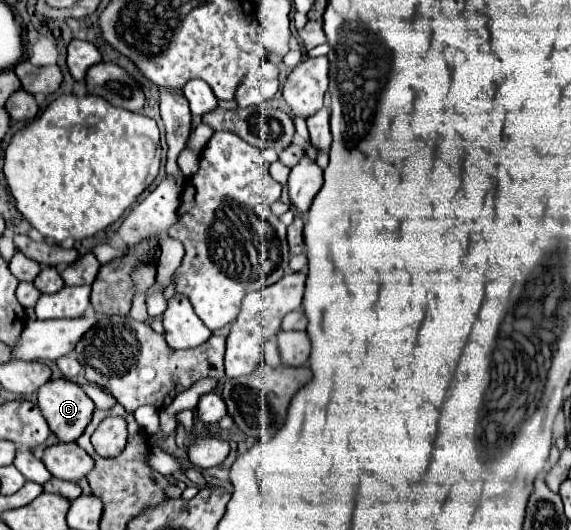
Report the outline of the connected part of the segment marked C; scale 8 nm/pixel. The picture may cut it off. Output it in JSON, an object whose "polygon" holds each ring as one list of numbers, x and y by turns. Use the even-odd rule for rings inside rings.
{"polygon":[[51,379,39,389,39,409,61,443,77,441,89,425,95,403,67,379]]}

